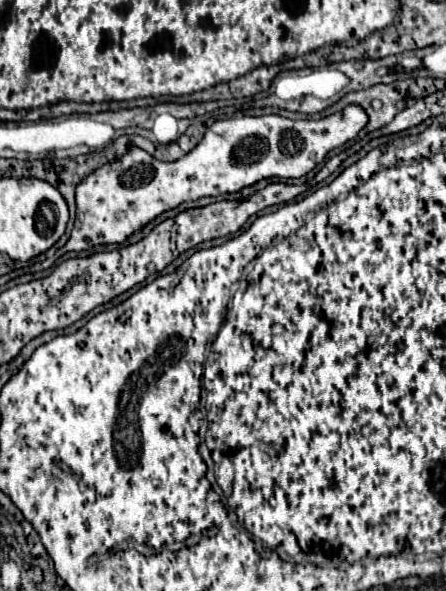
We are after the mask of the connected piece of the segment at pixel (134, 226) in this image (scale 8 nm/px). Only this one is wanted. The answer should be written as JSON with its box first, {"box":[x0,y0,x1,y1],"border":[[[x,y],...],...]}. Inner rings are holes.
{"box":[29,106,368,273],"border":[[[346,106],[342,112],[326,116],[322,120],[288,120],[282,116],[244,116],[232,120],[216,120],[200,140],[200,144],[176,162],[162,162],[144,152],[142,148],[130,148],[122,158],[116,158],[90,176],[86,176],[76,186],[76,222],[70,234],[70,240],[60,248],[52,258],[36,262],[29,266],[29,273],[47,270],[55,261],[67,252],[80,252],[100,246],[100,244],[122,244],[132,234],[140,232],[148,222],[158,218],[162,212],[176,208],[182,202],[192,202],[204,196],[220,196],[228,192],[240,192],[246,186],[252,186],[268,178],[300,178],[320,164],[330,150],[346,144],[356,138],[356,134],[366,126],[368,116],[358,106]]]}

